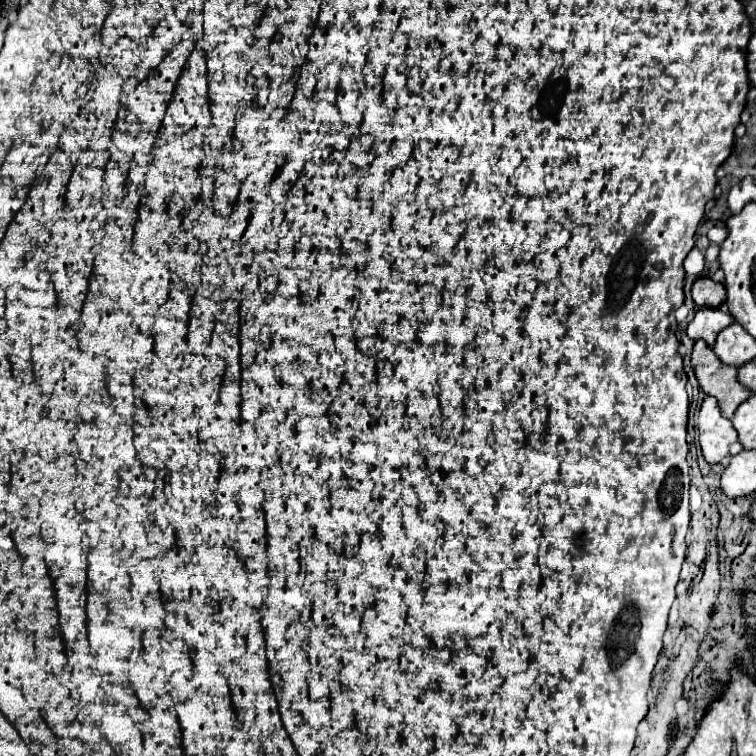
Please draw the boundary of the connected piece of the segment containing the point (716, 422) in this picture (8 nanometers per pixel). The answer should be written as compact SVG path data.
M705 397L697 413L697 431L703 457L711 465L719 463L729 453L729 447L737 441L737 431L733 423L721 415L715 397Z

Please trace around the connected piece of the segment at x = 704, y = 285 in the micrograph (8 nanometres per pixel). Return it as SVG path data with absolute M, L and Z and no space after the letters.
M699 277L693 283L691 293L697 307L719 307L725 303L725 287L709 277Z

